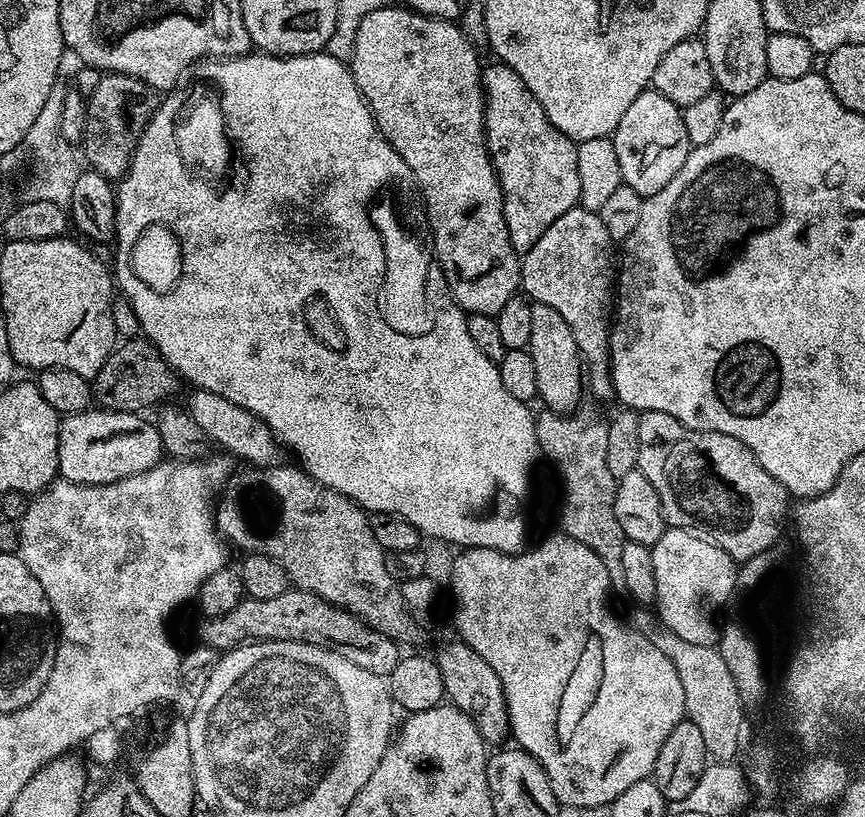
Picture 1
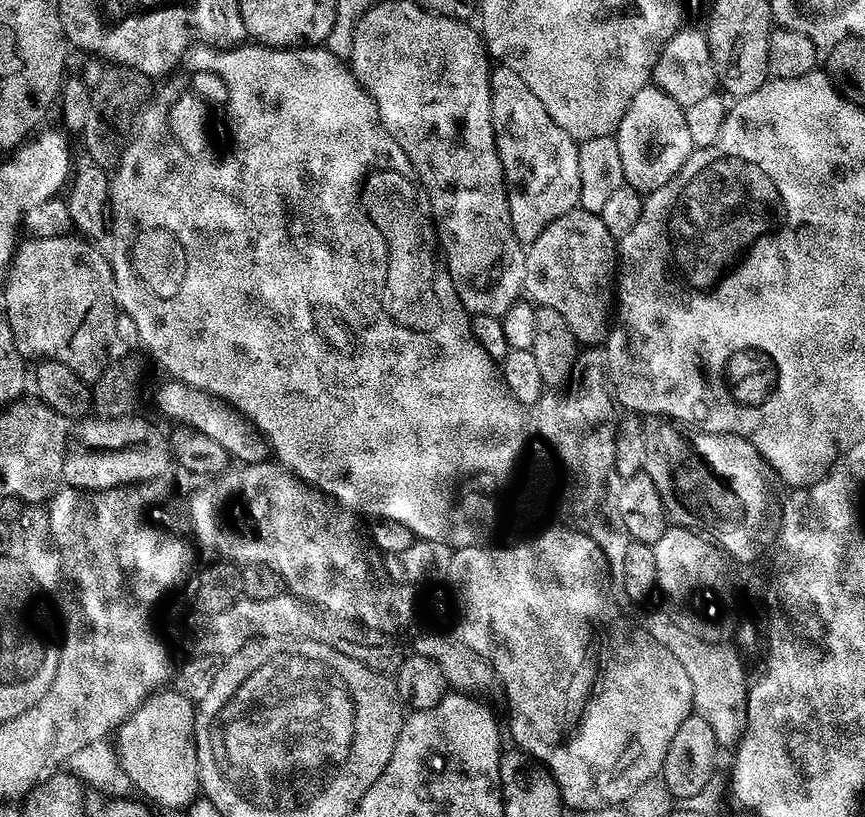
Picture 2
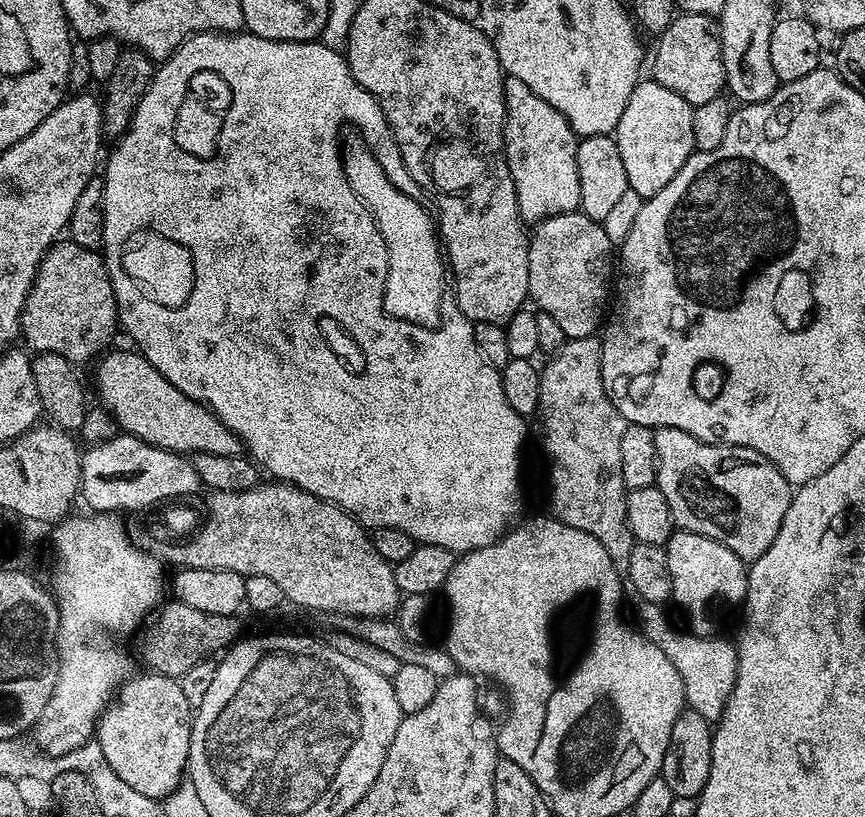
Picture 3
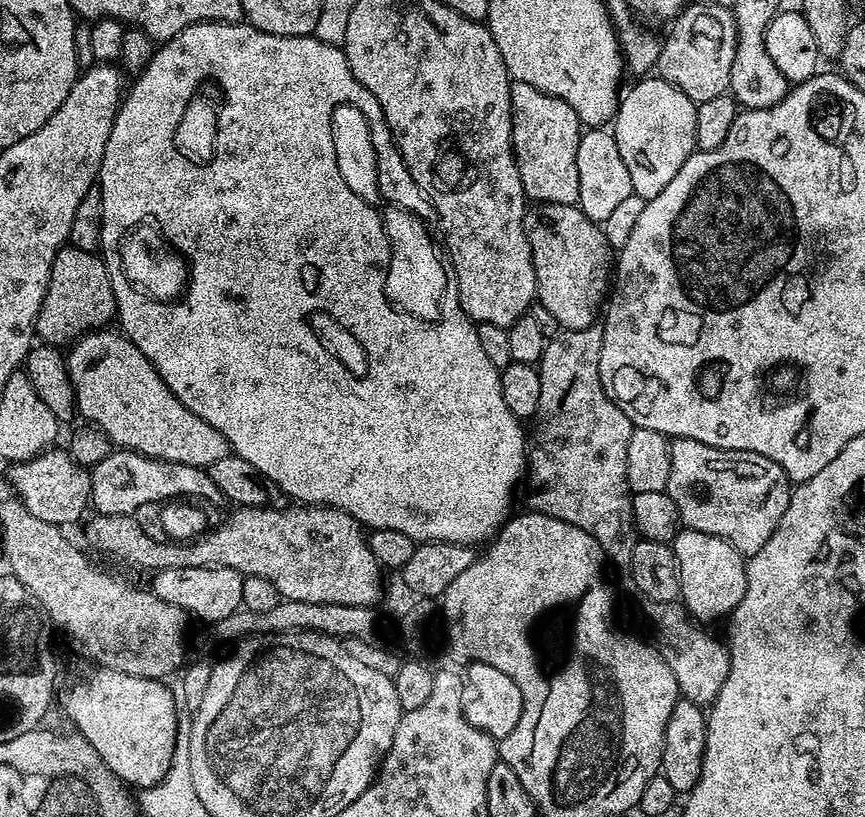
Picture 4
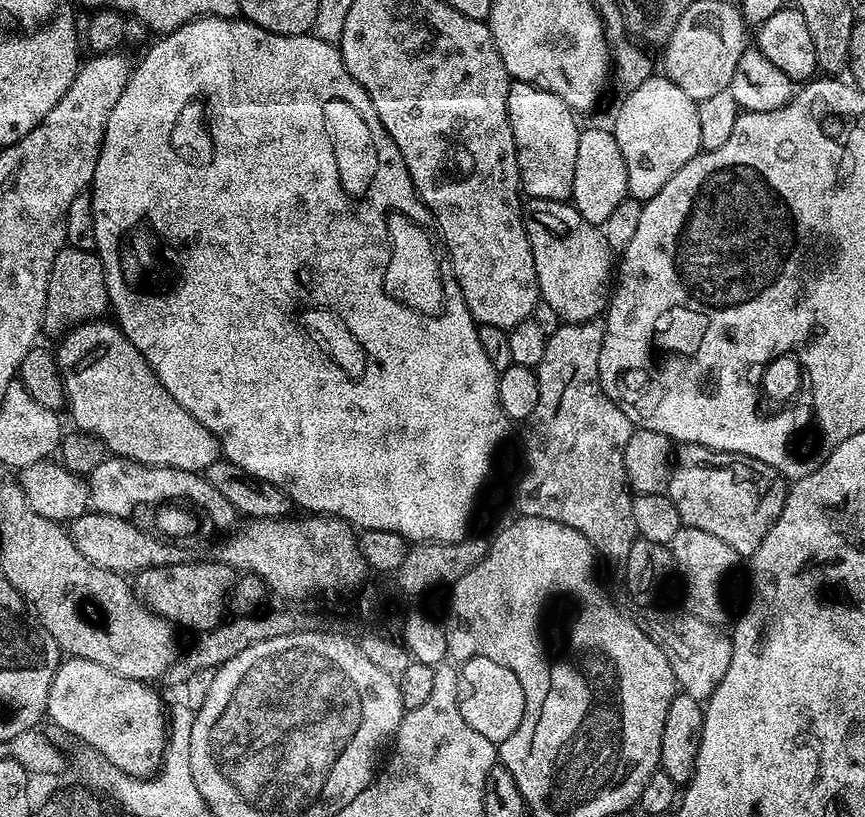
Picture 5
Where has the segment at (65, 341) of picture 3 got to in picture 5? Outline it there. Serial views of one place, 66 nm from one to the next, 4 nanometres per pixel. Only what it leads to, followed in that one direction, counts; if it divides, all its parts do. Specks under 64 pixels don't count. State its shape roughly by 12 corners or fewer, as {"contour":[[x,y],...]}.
{"contour":[[95,251],[54,258],[43,331],[63,334],[110,308]]}

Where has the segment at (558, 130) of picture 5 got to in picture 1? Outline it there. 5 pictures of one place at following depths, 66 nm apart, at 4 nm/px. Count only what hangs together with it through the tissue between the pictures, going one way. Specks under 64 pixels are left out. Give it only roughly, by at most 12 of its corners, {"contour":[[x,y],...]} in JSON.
{"contour":[[485,67],[484,136],[523,254],[580,203],[576,144]]}

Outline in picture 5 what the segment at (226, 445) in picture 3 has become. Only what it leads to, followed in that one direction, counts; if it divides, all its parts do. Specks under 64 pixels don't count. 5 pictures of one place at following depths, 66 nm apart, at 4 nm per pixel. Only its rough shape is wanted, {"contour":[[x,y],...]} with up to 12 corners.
{"contour":[[107,319],[54,348],[112,456],[203,473],[220,444]]}

